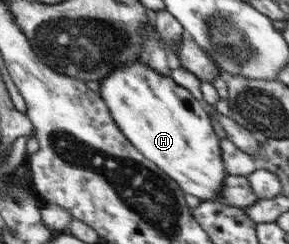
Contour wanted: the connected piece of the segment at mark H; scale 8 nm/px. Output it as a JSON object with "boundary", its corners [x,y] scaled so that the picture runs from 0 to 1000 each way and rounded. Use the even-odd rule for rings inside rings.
{"boundary":[[[484,246],[460,250],[453,266],[433,266],[419,283],[398,283],[374,316],[343,328],[343,385],[370,422],[377,455],[401,492],[401,508],[429,541],[433,561],[505,648],[540,664],[585,730],[612,746],[640,795],[668,799],[702,824],[761,824],[775,783],[775,742],[789,725],[779,693],[772,602],[758,602],[758,561],[744,553],[723,471],[709,463],[702,430],[668,398],[640,357],[612,348],[592,311],[571,316],[543,291],[529,291],[516,266],[495,266]]]}

